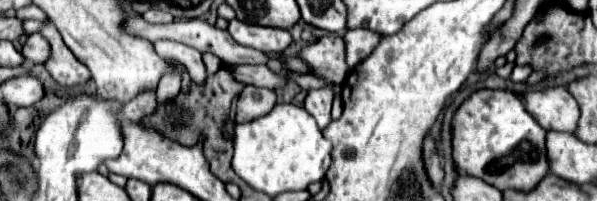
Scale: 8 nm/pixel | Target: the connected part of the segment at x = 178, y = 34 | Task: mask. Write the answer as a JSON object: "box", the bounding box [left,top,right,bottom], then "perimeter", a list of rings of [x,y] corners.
{"box":[124,16,270,64],"perimeter":[[[128,16],[126,22],[124,22],[124,30],[130,32],[130,34],[136,34],[136,36],[142,36],[142,38],[148,38],[150,42],[156,42],[160,38],[168,38],[168,40],[176,40],[176,42],[182,42],[186,46],[192,46],[192,48],[198,48],[202,54],[204,52],[212,52],[216,54],[224,64],[266,64],[270,60],[270,56],[266,56],[264,52],[260,50],[254,50],[254,48],[248,48],[248,46],[240,46],[226,30],[220,30],[216,26],[210,26],[208,22],[204,20],[174,20],[170,24],[148,24],[146,20],[142,18],[136,18],[136,16]]]}

